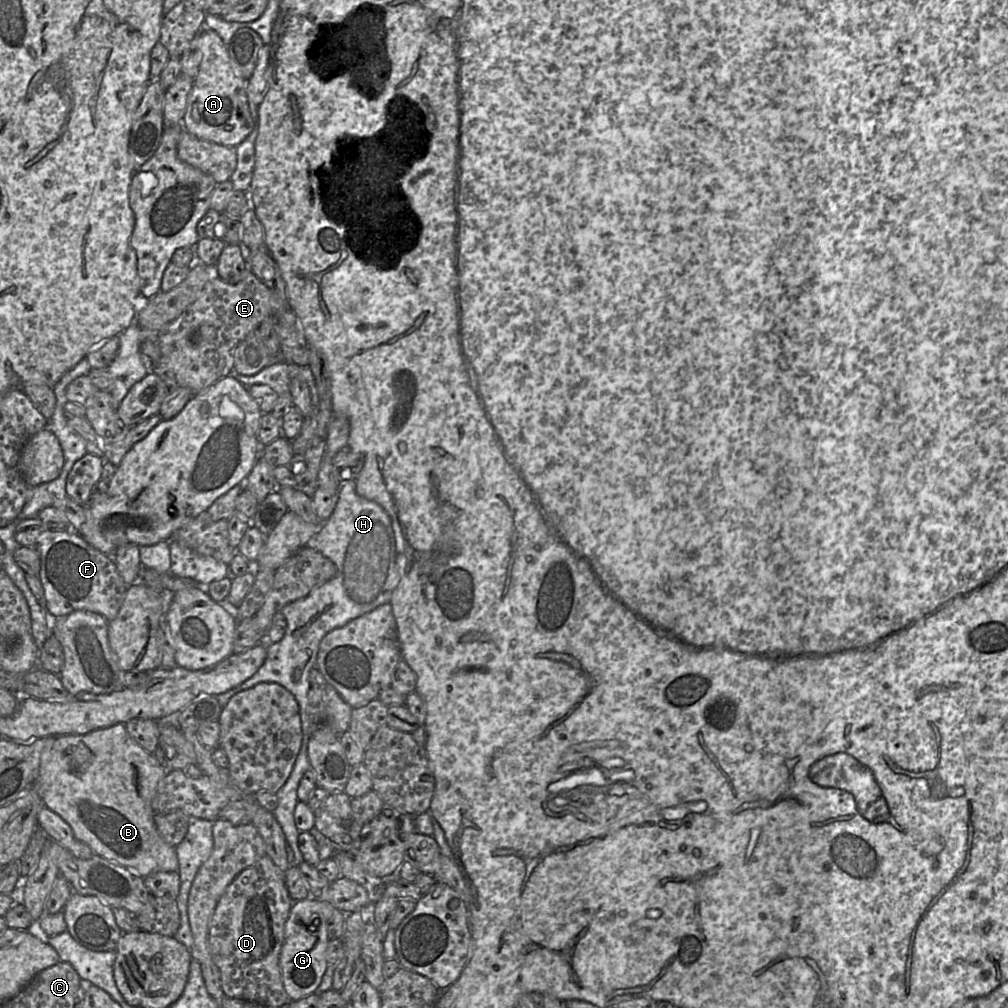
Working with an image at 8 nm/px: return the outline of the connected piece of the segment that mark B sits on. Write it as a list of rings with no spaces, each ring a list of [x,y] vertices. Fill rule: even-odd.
[[[118,723],[110,727],[96,729],[84,735],[61,735],[54,738],[55,740],[52,747],[45,750],[41,755],[38,777],[31,785],[31,788],[37,792],[43,804],[51,811],[60,815],[70,825],[75,837],[78,840],[87,844],[95,854],[105,858],[106,860],[129,868],[142,878],[145,878],[155,872],[178,872],[179,862],[176,849],[165,842],[159,834],[154,822],[156,813],[152,809],[151,803],[157,793],[160,782],[167,771],[158,763],[153,753],[147,752],[130,737],[124,723]]]

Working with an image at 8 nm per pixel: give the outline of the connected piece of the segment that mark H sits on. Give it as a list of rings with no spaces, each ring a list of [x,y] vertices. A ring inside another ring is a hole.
[[[355,481],[341,482],[338,501],[331,516],[320,525],[319,531],[309,543],[314,549],[330,559],[336,566],[336,575],[313,589],[306,597],[284,606],[280,611],[285,615],[287,627],[280,642],[266,643],[267,656],[263,665],[248,680],[239,686],[217,695],[224,708],[237,693],[253,688],[257,684],[278,683],[295,697],[299,705],[302,728],[302,742],[293,769],[281,789],[276,793],[277,808],[272,812],[280,825],[287,844],[292,848],[295,861],[304,862],[299,849],[294,810],[298,803],[297,789],[304,773],[311,768],[308,758],[310,724],[308,716],[309,674],[315,666],[319,644],[330,631],[345,626],[350,621],[389,603],[399,576],[396,566],[396,537],[388,513],[377,503],[359,496]]]

